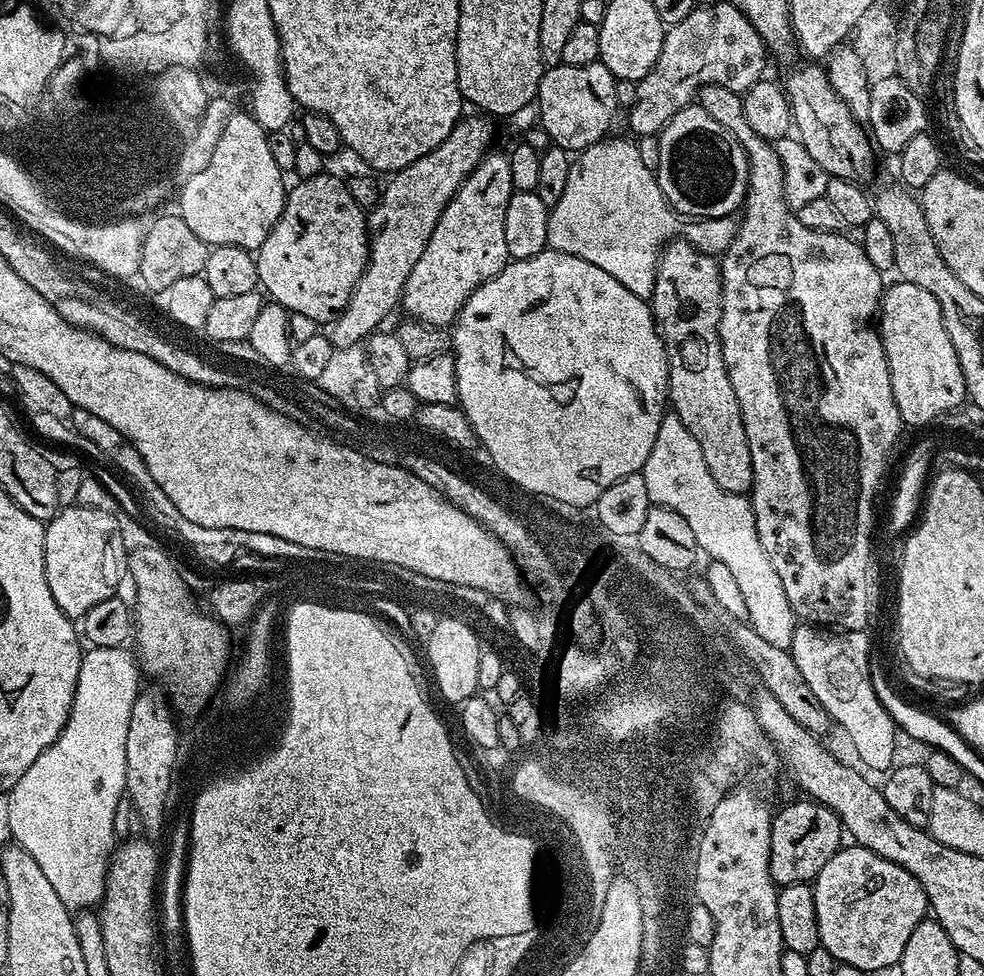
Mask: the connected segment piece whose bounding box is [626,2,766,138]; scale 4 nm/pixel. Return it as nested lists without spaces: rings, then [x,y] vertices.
[[[732,3],[693,8],[690,14],[686,14],[686,18],[682,18],[682,22],[671,25],[665,31],[662,54],[658,54],[658,62],[654,62],[650,74],[646,74],[646,78],[636,84],[636,98],[626,112],[628,128],[633,132],[629,133],[636,138],[656,136],[667,126],[670,118],[678,114],[678,110],[687,108],[699,97],[700,88],[707,84],[726,86],[741,94],[747,92],[750,86],[754,86],[765,75],[764,56],[766,57],[766,49],[758,30],[750,26],[746,14],[742,14],[742,10],[735,8]]]

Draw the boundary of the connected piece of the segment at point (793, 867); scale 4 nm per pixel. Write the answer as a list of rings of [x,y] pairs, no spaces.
[[[799,798],[794,804],[788,804],[784,809],[777,811],[772,818],[772,833],[770,834],[770,854],[768,865],[772,881],[778,886],[785,884],[807,884],[816,879],[816,875],[834,858],[834,854],[842,847],[842,825],[840,819],[825,804],[817,804],[811,798]]]

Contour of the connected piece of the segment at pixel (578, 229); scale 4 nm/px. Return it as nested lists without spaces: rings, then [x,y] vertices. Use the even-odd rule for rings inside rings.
[[[632,138],[612,139],[599,140],[573,159],[570,178],[566,178],[566,190],[562,190],[562,198],[551,205],[548,214],[548,248],[591,262],[598,266],[598,270],[606,270],[610,278],[622,282],[630,294],[638,294],[638,298],[651,301],[660,251],[669,240],[683,237],[685,232],[680,225],[681,217],[673,212],[658,186],[655,171],[642,163],[637,141]]]

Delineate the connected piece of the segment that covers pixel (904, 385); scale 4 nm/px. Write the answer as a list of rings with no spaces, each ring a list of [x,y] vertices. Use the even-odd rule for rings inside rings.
[[[905,280],[895,283],[885,287],[878,313],[878,331],[890,366],[894,402],[898,402],[900,419],[905,425],[928,424],[939,416],[947,417],[965,403],[968,387],[934,294]]]

